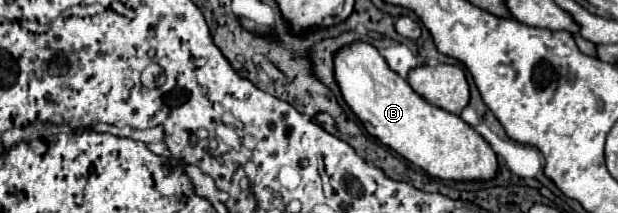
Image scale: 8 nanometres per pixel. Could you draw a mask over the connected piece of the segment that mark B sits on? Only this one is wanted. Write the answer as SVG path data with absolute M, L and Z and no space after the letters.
M354 41L334 53L334 79L342 99L362 121L366 131L394 149L428 175L454 181L488 181L496 175L498 161L492 147L458 115L434 107L412 91L406 79L394 73L374 45Z

